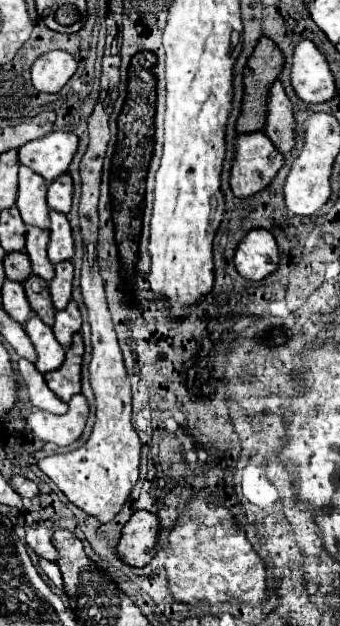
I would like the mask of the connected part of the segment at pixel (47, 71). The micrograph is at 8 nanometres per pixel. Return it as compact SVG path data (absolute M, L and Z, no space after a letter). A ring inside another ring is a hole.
M62 50L48 52L40 56L32 66L32 84L40 92L60 92L66 82L74 76L78 62Z

